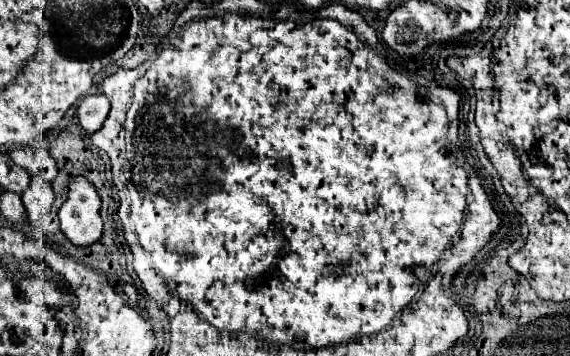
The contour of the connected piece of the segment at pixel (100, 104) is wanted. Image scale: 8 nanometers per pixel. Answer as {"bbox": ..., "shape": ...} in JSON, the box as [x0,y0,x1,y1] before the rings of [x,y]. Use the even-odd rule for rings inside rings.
{"bbox":[77,94,109,136],"shape":[[[103,94],[85,96],[77,108],[77,118],[81,128],[91,136],[97,132],[109,116],[109,100]]]}

